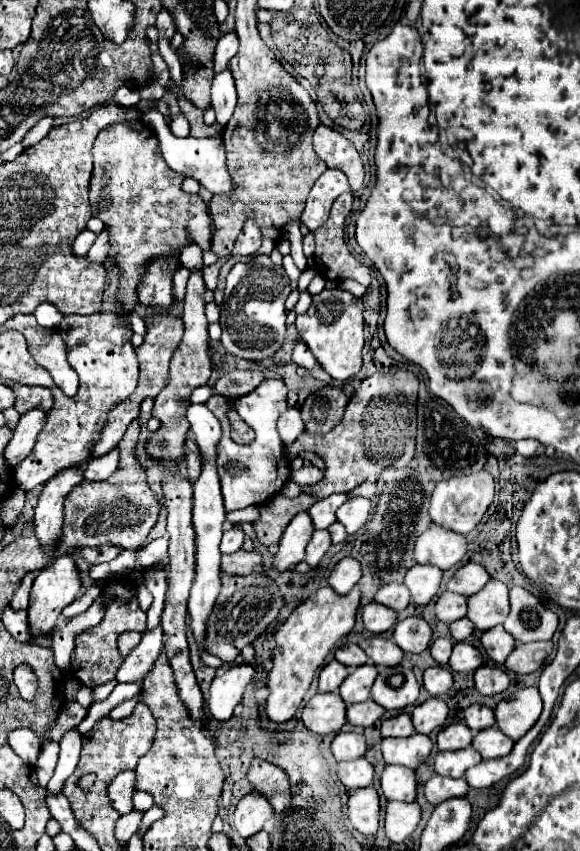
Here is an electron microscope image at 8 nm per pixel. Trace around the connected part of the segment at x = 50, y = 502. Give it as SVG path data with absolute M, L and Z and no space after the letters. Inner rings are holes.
M69 467L43 485L43 493L35 507L33 525L35 525L35 537L39 539L41 549L49 559L55 557L55 549L61 543L65 497L75 485L81 483L81 479L83 479L83 469Z

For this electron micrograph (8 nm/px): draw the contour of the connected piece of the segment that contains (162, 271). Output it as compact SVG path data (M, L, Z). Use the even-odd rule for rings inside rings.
M157 259L151 263L151 267L147 267L147 275L143 275L143 285L139 285L139 301L147 307L171 307L173 273L179 267L179 259Z

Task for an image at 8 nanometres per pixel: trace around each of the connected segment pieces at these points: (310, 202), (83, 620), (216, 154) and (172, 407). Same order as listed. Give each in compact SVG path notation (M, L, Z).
M327 169L317 179L317 183L313 185L313 189L309 193L309 199L307 199L305 211L301 215L301 221L307 227L313 227L313 229L315 227L321 227L327 221L327 215L329 215L329 209L331 209L333 201L341 193L351 193L349 183L347 183L347 177L341 171Z
M97 599L85 613L69 619L63 629L59 629L51 635L51 647L55 651L55 663L61 671L65 671L69 667L71 653L75 649L75 639L83 631L99 625L101 619L103 619L103 601Z
M147 109L143 113L143 121L151 123L153 131L157 133L157 139L159 139L159 145L161 145L161 153L163 153L163 159L167 161L167 165L185 175L185 177L193 177L195 181L199 181L203 187L208 189L213 194L225 194L229 195L233 189L232 181L229 179L229 173L227 173L227 165L225 165L225 149L223 149L223 141L221 139L195 139L195 137L187 137L187 139L179 139L175 137L167 123L163 121L163 115L157 111L157 109Z
M191 273L189 283L187 283L187 295L185 295L185 315L183 315L183 323L185 323L185 335L183 341L179 343L173 359L171 359L171 369L169 369L169 381L167 387L155 397L155 407L153 407L153 415L157 419L161 419L161 429L153 433L151 441L147 443L147 451L151 453L151 457L155 459L173 459L179 461L181 455L185 453L185 435L189 431L189 421L185 417L185 411L189 407L189 395L195 387L207 385L209 377L211 377L211 359L207 355L209 349L209 335L207 335L207 317L205 317L205 301L203 301L203 293L205 293L205 283L201 273Z

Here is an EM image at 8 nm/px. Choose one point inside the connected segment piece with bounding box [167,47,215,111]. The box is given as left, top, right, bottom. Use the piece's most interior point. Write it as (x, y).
(196, 84)

